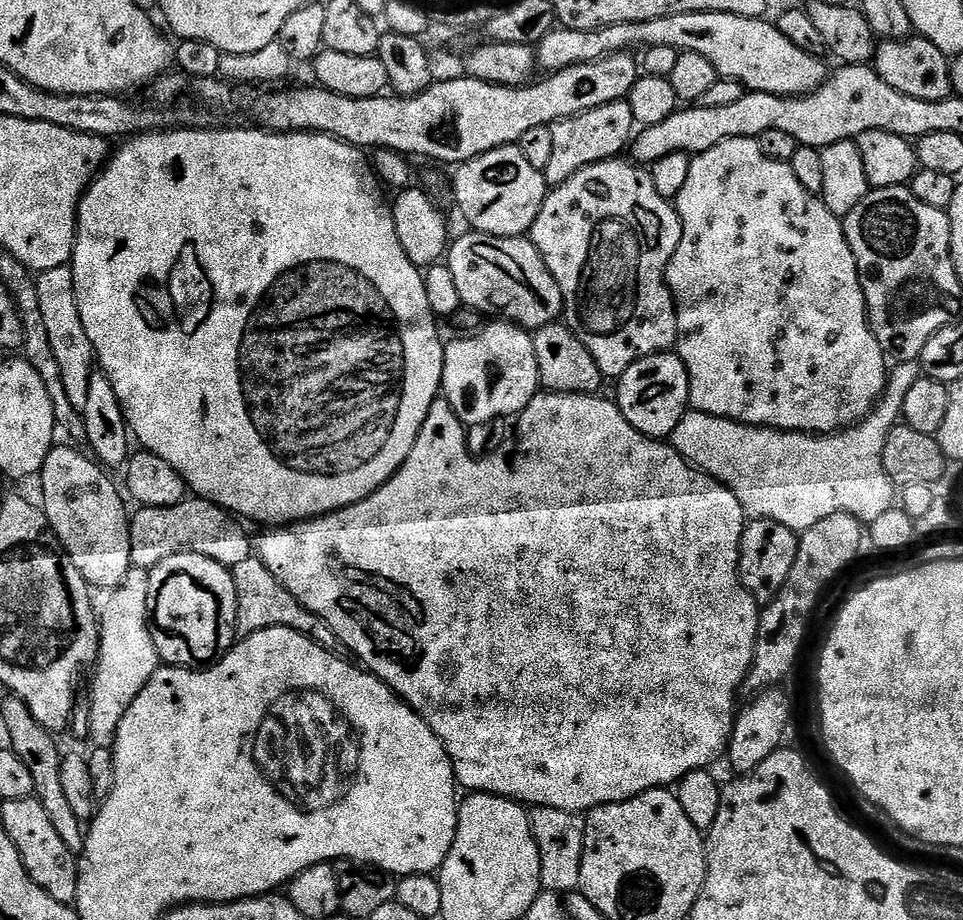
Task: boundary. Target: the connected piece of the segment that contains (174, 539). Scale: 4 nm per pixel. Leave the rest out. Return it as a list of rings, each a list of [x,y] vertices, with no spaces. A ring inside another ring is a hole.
[[[185,498],[181,504],[165,508],[137,507],[130,516],[130,558],[133,568],[152,569],[174,554],[202,554],[231,570],[254,554],[254,540],[232,513],[203,498]]]

